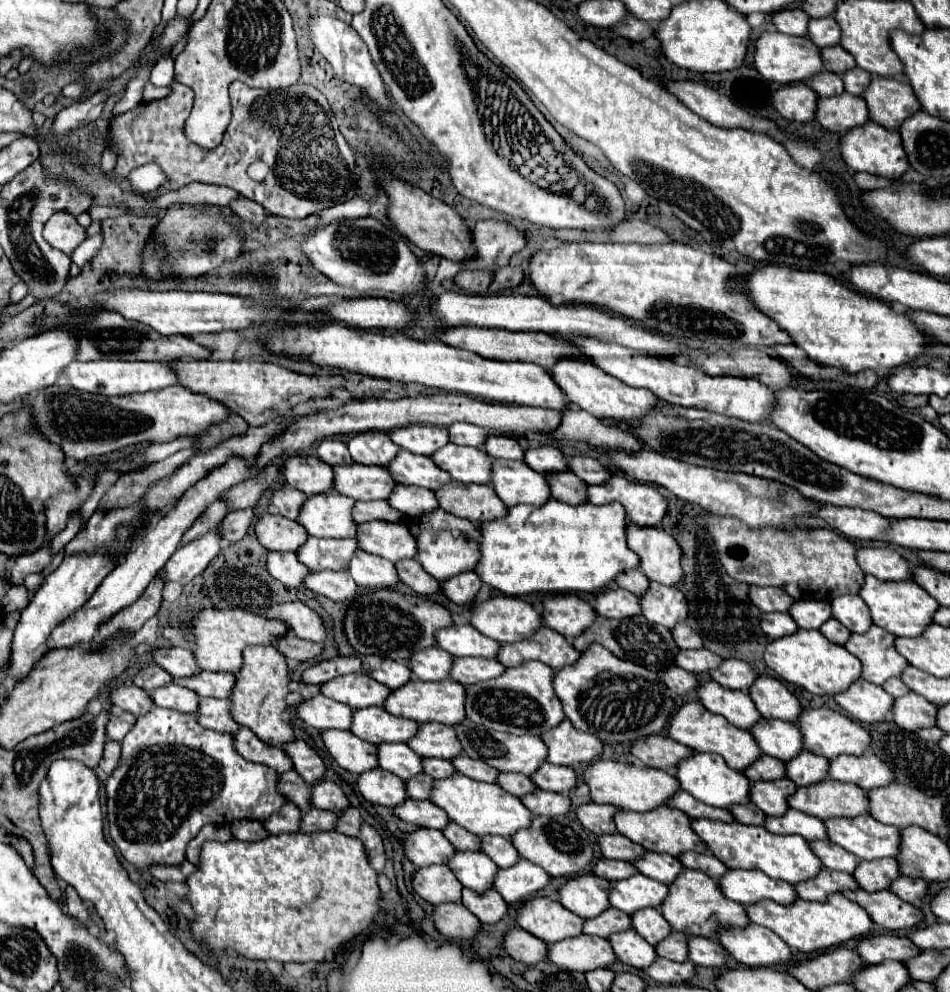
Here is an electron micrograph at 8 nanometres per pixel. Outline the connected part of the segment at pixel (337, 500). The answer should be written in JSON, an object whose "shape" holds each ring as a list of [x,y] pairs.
{"shape":[[[322,492],[308,496],[296,522],[302,524],[308,536],[316,538],[354,538],[356,522],[352,520],[354,500],[342,494]]]}

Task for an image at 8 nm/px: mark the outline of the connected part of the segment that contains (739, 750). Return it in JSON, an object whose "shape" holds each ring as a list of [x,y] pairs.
{"shape":[[[686,702],[684,706],[680,706],[674,714],[672,720],[668,722],[668,736],[696,752],[714,752],[720,754],[726,764],[734,770],[744,770],[748,764],[752,764],[762,750],[758,748],[756,740],[752,740],[752,734],[748,730],[740,730],[732,724],[728,724],[724,718],[710,714],[702,704],[698,702]]]}

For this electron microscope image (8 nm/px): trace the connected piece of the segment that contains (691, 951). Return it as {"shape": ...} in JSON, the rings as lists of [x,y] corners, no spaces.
{"shape":[[[688,936],[688,960],[696,966],[724,966],[726,956],[726,950],[718,942],[704,936]]]}

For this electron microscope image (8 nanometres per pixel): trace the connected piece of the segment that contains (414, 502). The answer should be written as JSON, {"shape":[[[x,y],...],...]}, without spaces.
{"shape":[[[396,484],[392,496],[388,496],[386,502],[406,516],[422,516],[438,508],[438,500],[436,496],[432,496],[432,490],[416,486],[408,488],[404,484]]]}

